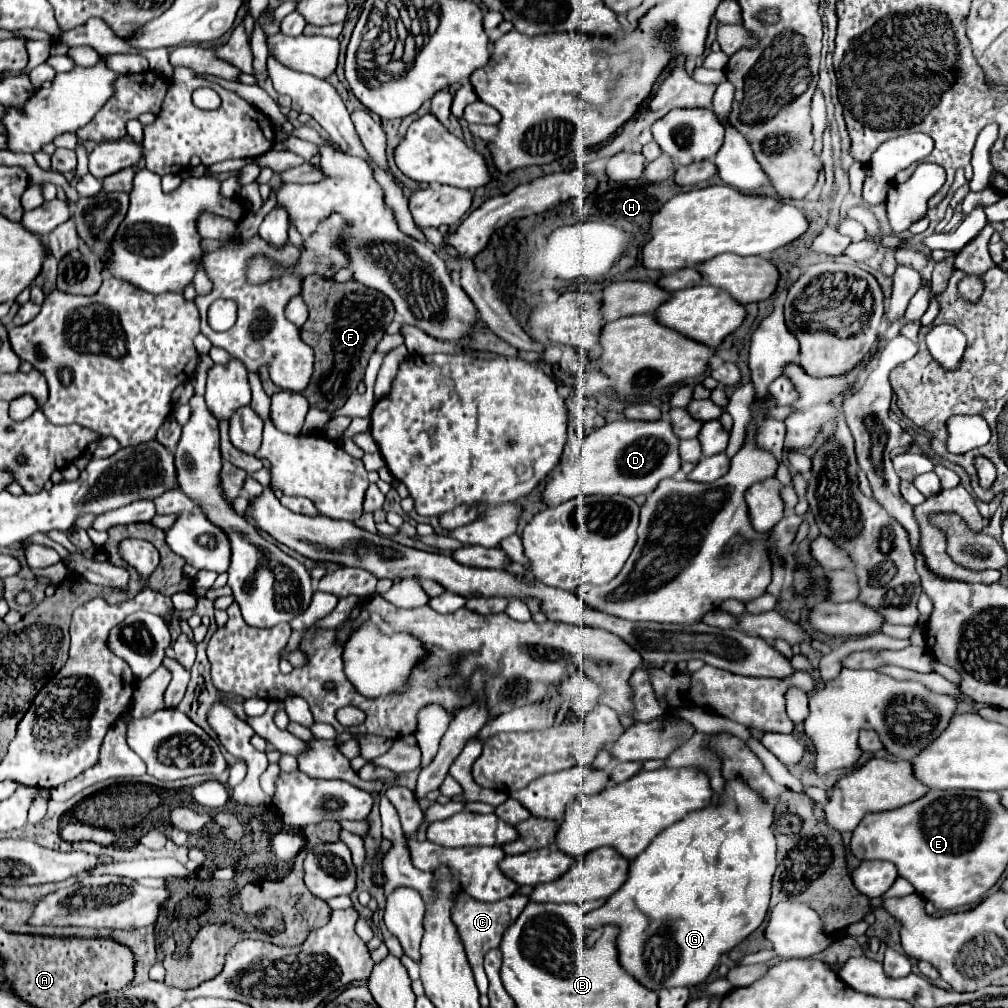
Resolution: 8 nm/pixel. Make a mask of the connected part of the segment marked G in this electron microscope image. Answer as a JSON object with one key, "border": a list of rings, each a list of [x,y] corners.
{"border":[[[726,782],[722,806],[692,812],[678,824],[672,824],[658,834],[650,846],[630,862],[628,880],[606,900],[598,910],[584,914],[584,936],[578,938],[580,948],[588,950],[606,924],[618,928],[616,946],[618,960],[630,976],[634,976],[648,990],[662,990],[674,986],[704,984],[718,964],[722,954],[728,954],[736,944],[748,938],[766,918],[770,904],[772,876],[776,870],[776,844],[772,834],[772,808],[762,808],[742,784]]]}

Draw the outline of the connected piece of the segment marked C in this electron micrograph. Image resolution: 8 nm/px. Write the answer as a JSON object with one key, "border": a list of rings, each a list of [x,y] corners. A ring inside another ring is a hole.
{"border":[[[466,892],[458,894],[454,898],[454,906],[452,906],[452,920],[458,928],[458,934],[464,942],[464,948],[466,948],[466,954],[468,954],[468,960],[470,960],[470,966],[474,970],[474,978],[476,978],[476,986],[480,990],[480,994],[486,994],[488,990],[488,978],[484,974],[484,966],[482,966],[482,960],[484,960],[484,954],[492,948],[498,948],[500,946],[500,938],[504,934],[504,930],[520,916],[520,912],[524,910],[524,906],[530,902],[528,896],[512,896],[512,898],[504,898],[500,902],[478,902],[474,900],[472,896],[468,896]]]}

